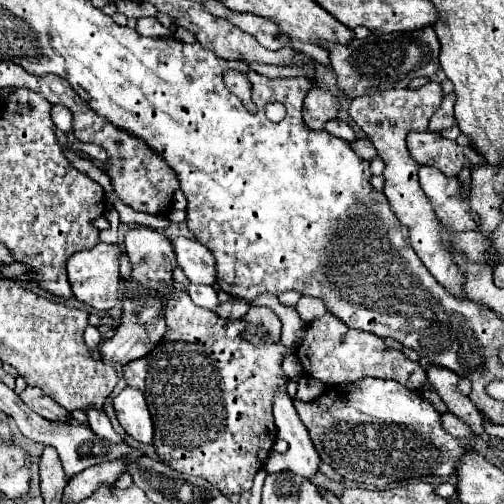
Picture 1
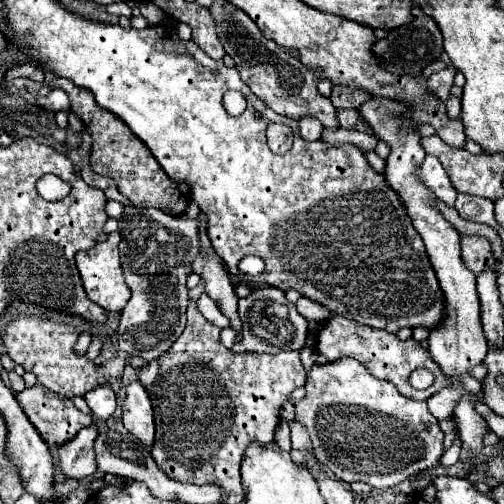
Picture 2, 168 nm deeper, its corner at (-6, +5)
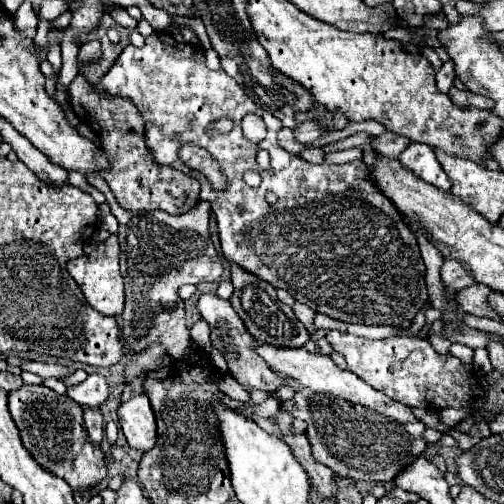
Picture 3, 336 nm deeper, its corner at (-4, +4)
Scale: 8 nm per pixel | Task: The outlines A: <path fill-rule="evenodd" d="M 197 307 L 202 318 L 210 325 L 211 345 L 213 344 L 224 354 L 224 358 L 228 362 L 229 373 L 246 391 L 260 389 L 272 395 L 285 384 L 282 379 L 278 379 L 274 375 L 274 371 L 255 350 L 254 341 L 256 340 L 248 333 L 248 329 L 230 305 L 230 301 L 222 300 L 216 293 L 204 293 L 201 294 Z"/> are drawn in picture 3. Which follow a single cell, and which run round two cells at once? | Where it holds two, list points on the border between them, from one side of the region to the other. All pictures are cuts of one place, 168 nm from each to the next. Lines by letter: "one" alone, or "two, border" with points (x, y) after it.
A: one

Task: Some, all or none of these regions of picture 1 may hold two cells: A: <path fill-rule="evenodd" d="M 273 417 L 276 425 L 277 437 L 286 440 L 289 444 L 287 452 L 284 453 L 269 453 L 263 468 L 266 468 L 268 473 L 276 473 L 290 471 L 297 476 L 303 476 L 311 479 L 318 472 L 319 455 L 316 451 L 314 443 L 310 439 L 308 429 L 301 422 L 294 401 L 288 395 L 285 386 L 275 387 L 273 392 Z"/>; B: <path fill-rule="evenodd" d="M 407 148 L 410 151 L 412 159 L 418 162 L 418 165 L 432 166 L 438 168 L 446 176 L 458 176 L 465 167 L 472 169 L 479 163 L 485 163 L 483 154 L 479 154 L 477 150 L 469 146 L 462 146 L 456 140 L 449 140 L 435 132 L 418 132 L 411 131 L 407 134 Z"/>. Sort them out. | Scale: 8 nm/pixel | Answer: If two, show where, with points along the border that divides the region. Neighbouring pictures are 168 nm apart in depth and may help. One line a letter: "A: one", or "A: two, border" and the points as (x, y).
A: one
B: one

